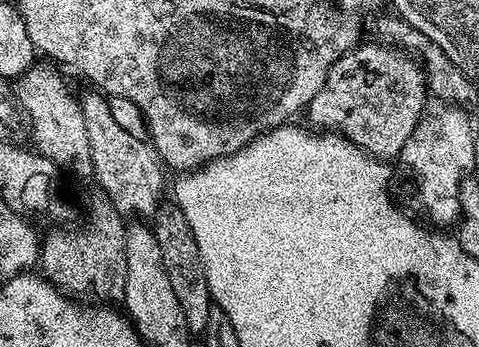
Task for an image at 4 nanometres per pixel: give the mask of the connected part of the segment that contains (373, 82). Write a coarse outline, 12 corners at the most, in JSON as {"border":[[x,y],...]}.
{"border":[[382,44],[335,62],[311,127],[377,161],[423,117],[419,63]]}

